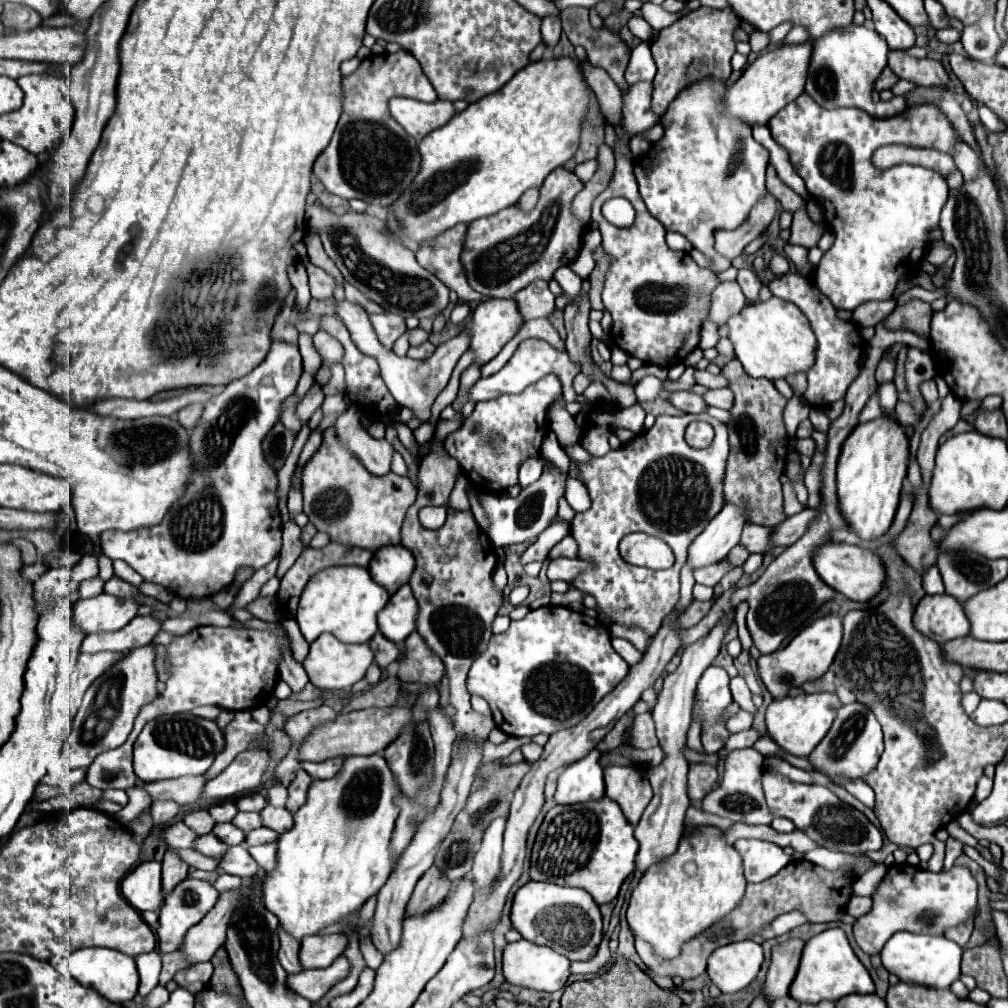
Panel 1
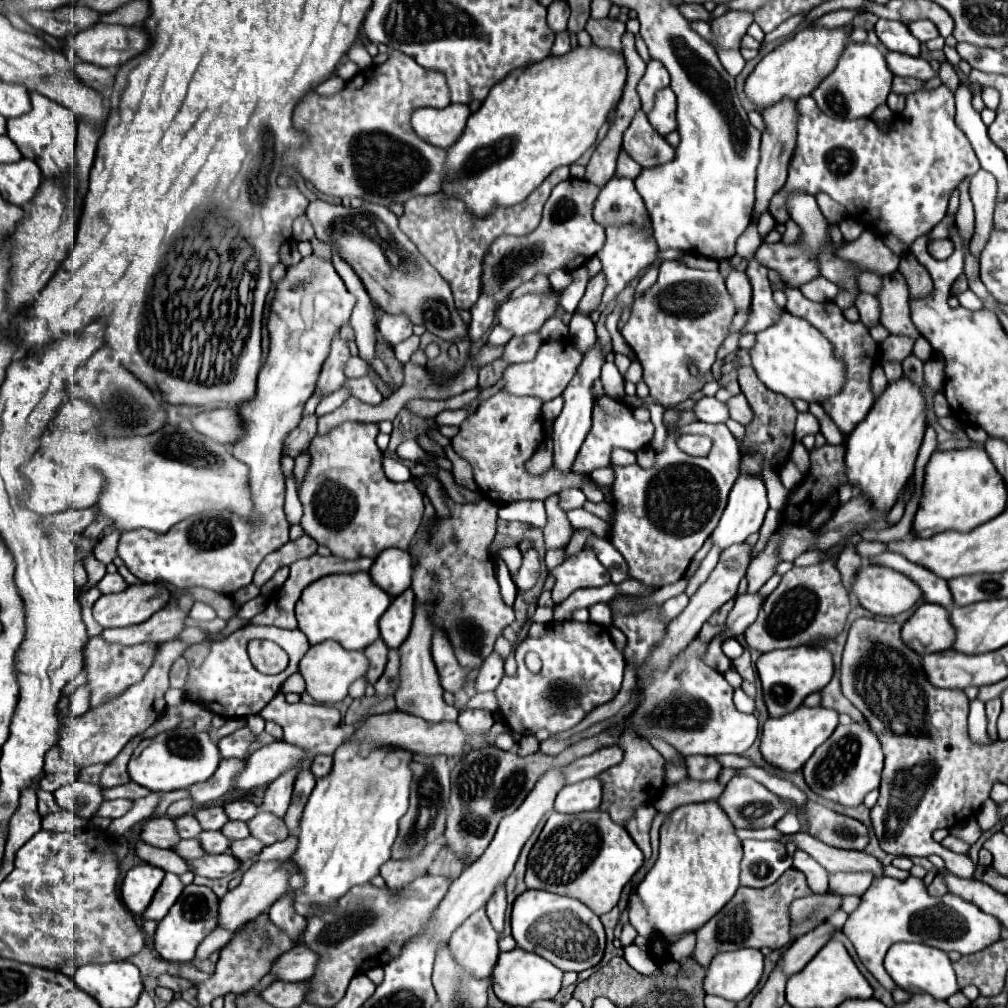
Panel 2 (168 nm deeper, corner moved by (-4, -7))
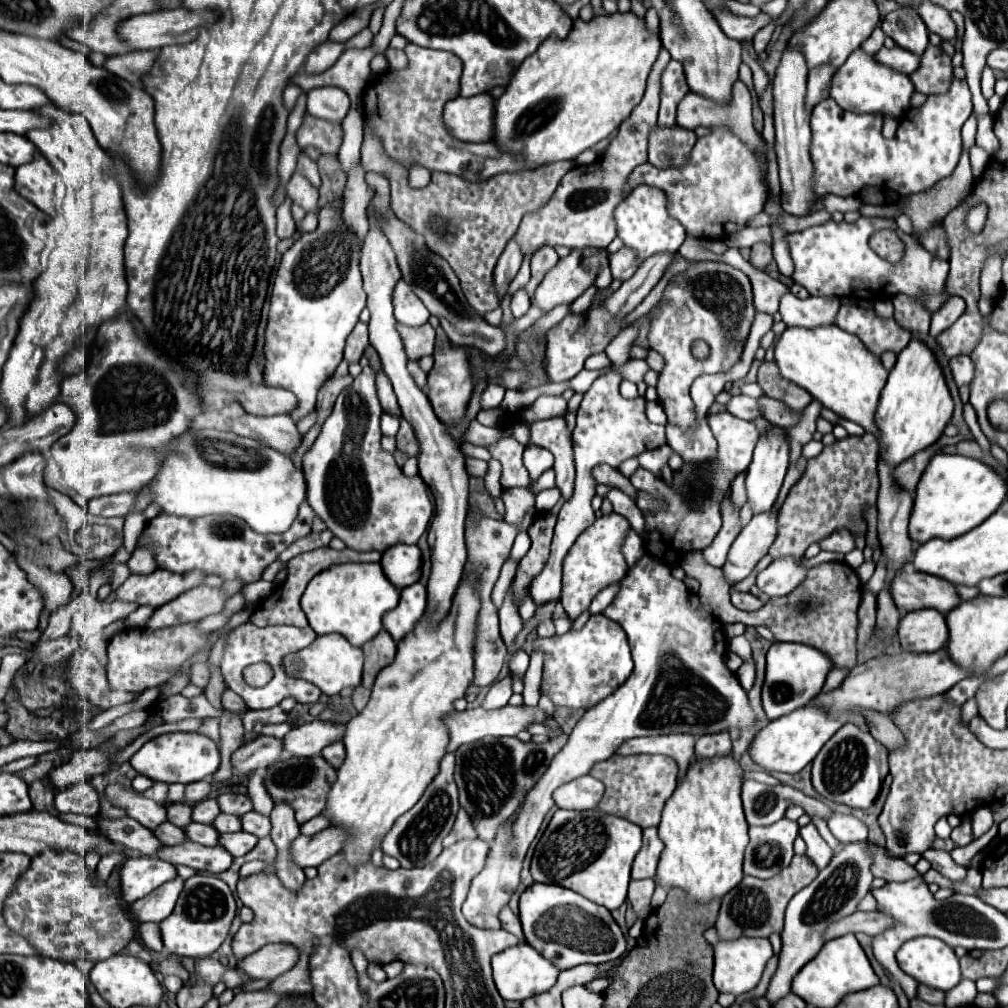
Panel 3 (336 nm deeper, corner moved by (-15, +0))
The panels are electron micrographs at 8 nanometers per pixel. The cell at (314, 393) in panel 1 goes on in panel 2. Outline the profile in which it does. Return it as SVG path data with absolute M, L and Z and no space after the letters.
M334 338L332 340L330 356L324 360L320 378L316 382L316 392L320 392L322 398L326 398L334 390L338 390L342 386L342 382L346 380L346 376L344 376L344 364L346 364L348 358L350 358L350 352L348 352L346 342L340 340L340 338Z

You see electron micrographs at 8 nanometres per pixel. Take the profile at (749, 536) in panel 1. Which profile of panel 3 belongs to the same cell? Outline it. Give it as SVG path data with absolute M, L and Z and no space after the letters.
M841 529L841 531L835 531L833 535L829 535L827 539L819 541L819 545L821 545L823 551L835 551L835 553L843 553L845 555L845 553L855 549L855 539L853 539L851 533Z

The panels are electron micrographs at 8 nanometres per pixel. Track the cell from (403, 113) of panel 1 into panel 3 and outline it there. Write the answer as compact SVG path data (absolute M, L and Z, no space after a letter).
M489 93L475 97L457 97L445 103L443 121L447 131L457 139L483 143L491 141L491 133L495 131L493 111L495 99Z

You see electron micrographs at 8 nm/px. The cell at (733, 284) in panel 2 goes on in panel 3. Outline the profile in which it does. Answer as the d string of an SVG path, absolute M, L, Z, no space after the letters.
M753 245L751 247L751 265L757 269L765 269L773 259L773 251L769 245Z

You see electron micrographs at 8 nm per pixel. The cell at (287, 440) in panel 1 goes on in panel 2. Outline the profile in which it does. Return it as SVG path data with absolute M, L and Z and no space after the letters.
M308 416L308 418L302 418L302 422L298 424L296 430L292 430L284 442L284 456L290 456L290 458L296 458L302 450L306 450L312 442L312 438L316 436L316 416Z

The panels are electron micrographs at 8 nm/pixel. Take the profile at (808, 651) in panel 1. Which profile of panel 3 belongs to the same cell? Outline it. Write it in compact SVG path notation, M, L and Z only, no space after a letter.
M773 643L767 651L767 667L765 667L765 683L761 691L761 701L763 701L763 711L767 719L777 719L783 717L799 707L805 707L811 703L819 693L825 683L825 677L831 669L831 661L827 655L821 651L801 645L801 643Z

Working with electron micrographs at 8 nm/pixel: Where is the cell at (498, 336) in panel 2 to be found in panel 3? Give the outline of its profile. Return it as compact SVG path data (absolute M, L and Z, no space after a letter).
M525 289L515 291L513 297L511 297L511 311L513 311L513 317L515 317L515 319L523 317L523 315L527 313L527 309L529 309L529 295L527 295L527 291L525 291Z

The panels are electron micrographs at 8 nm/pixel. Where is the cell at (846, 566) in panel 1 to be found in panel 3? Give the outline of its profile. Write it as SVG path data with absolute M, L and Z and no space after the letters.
M901 571L891 583L891 595L895 605L905 611L917 609L939 609L939 613L949 613L961 603L955 585L941 577L933 577L919 571Z

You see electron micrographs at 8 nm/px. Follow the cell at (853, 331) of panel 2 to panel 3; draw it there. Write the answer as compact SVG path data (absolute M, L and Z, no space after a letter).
M841 305L837 325L857 335L875 355L881 355L883 351L899 353L911 339L911 333L899 329L895 319L883 319L873 309L863 309L859 305Z

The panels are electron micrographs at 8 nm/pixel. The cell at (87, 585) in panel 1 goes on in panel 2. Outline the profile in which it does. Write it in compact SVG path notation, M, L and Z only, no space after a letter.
M106 574L96 588L100 590L100 594L112 594L112 592L122 592L126 588L126 582L120 574Z

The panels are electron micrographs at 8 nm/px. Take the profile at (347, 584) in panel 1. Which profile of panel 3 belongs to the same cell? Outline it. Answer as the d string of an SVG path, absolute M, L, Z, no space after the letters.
M343 563L315 575L301 597L309 625L317 635L341 633L351 645L361 647L381 631L381 617L399 603L399 589L395 589L379 563Z

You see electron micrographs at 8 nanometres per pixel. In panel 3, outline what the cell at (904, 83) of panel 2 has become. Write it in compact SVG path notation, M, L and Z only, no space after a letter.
M929 45L921 55L921 65L915 73L909 75L915 85L915 91L925 95L941 95L947 93L953 81L953 65L951 57L941 49Z

